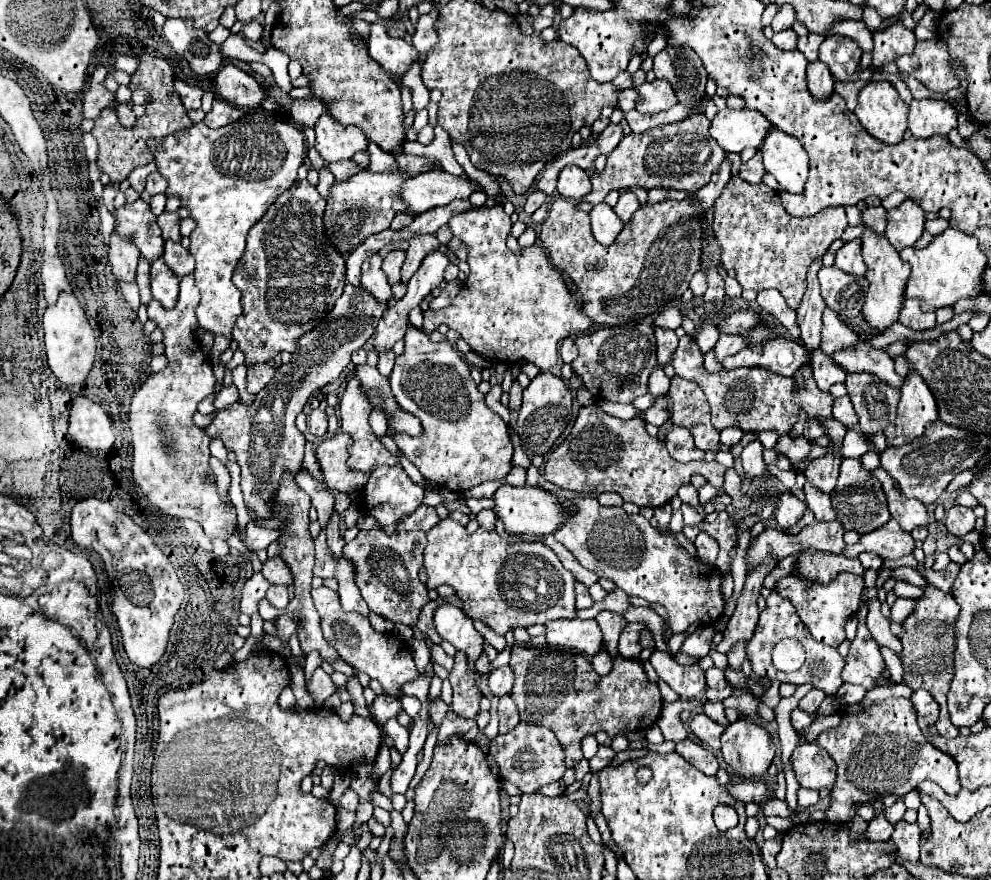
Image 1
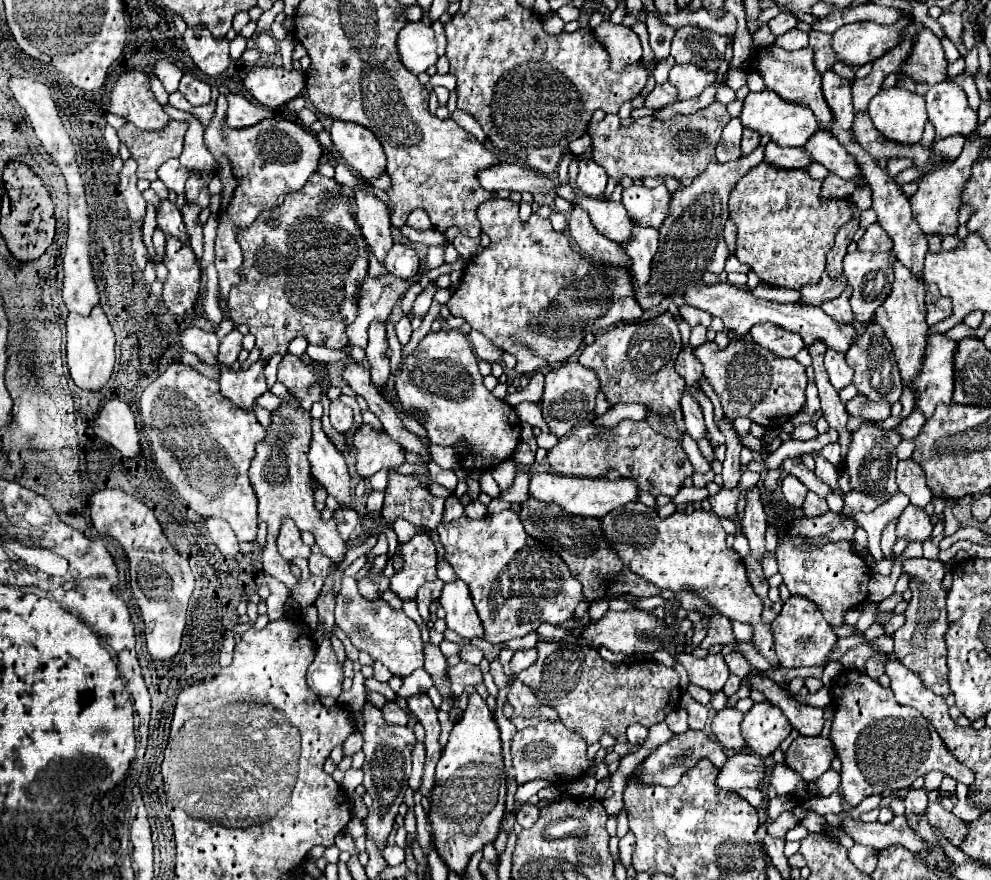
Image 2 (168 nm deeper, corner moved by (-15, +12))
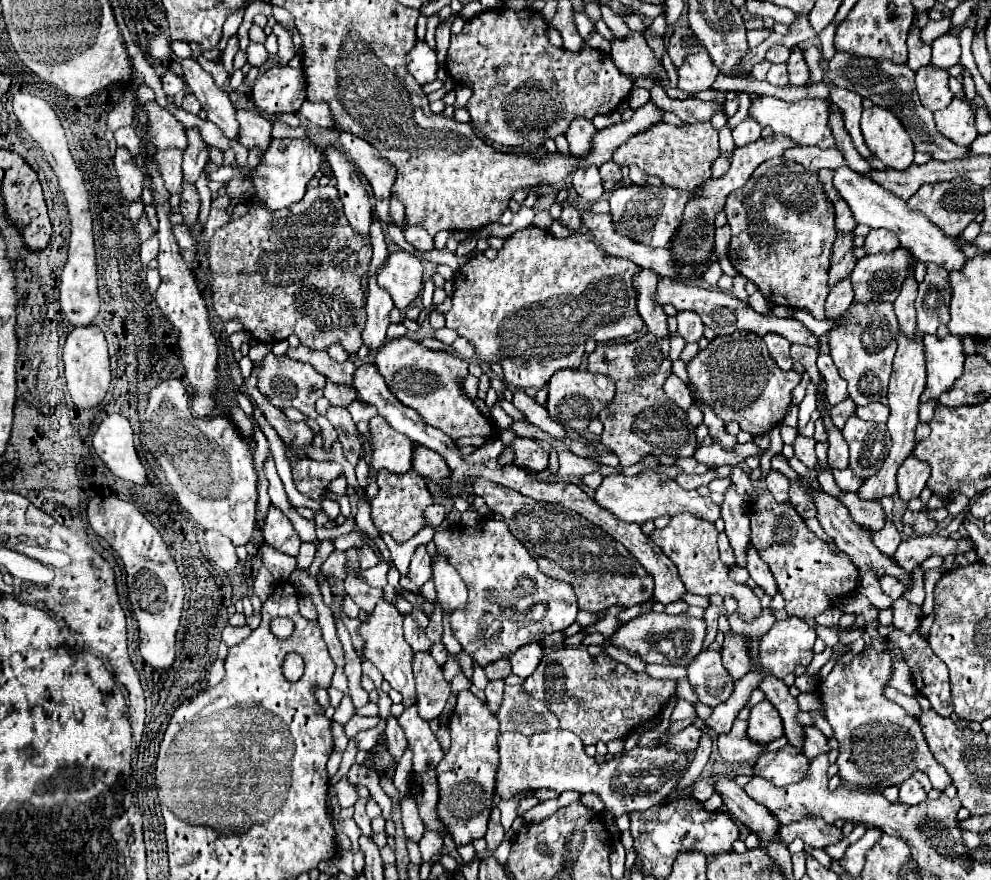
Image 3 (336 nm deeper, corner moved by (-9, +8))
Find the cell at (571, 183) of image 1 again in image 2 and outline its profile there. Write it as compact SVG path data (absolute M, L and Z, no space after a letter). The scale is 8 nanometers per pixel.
M580 160L580 172L576 178L576 186L582 190L584 196L600 198L604 194L608 176L604 168L600 168L594 160Z

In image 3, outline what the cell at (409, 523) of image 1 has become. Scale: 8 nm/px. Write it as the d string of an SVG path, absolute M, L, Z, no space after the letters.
M380 470L376 476L376 482L380 486L378 494L372 498L372 522L380 532L388 532L398 544L410 540L414 534L418 534L424 528L424 508L434 504L432 494L426 488L426 482L418 472L410 470L406 474L394 474Z

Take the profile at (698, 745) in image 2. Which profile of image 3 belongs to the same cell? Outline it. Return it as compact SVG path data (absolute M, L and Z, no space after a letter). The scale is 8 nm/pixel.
M550 730L550 732L540 732L534 736L522 736L518 732L504 732L498 736L498 746L500 746L500 768L496 772L496 792L502 798L512 798L514 792L530 792L530 790L538 790L538 788L548 788L548 790L556 790L556 792L564 792L564 790L574 790L574 792L596 792L606 810L612 812L614 818L626 814L626 812L642 812L652 808L654 804L660 804L662 800L668 798L668 794L672 794L676 790L678 780L682 778L682 774L686 772L686 754L682 752L674 752L662 746L656 748L632 748L630 752L622 754L620 758L614 758L610 762L602 762L596 764L594 758L586 756L584 746L580 742L580 738L570 732L570 730Z

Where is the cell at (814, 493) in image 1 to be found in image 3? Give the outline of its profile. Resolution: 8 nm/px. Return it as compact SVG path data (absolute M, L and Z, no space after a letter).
M798 436L796 440L794 440L794 456L800 460L800 462L804 462L808 468L814 468L814 464L816 464L816 454L814 454L814 444L816 444L816 440L814 438L804 438L804 436Z

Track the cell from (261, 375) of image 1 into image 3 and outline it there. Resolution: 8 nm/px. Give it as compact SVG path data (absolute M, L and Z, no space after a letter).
M268 352L262 360L254 362L254 366L260 368L260 372L258 372L258 388L260 388L262 396L266 396L268 402L272 406L280 408L280 410L298 408L298 410L302 410L302 414L316 418L320 428L322 428L324 452L330 452L332 444L337 440L336 429L325 416L318 414L316 408L314 408L314 402L322 396L326 378L322 374L318 374L314 368L310 368L310 364L302 364L302 362L292 360L288 356L274 356L272 352Z

